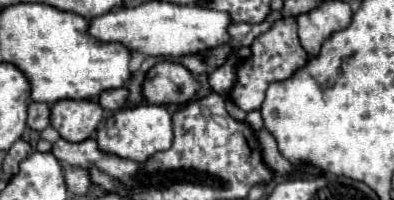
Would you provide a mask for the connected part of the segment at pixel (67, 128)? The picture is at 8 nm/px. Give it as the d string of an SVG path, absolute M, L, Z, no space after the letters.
M63 100L51 108L51 126L69 142L83 142L103 122L103 108L97 100Z

